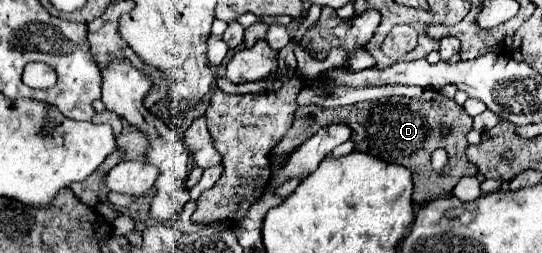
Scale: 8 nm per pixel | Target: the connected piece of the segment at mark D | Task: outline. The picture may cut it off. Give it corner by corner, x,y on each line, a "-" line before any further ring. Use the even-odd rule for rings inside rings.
425,90
419,98
391,96
383,100
359,102
359,104
339,106
339,108
321,108
317,104
299,106
295,110
291,132
287,132
287,136
283,136
283,140
275,146
273,156
285,158
285,154
291,154
319,128
329,124
347,124
353,130
351,140
355,142
355,150
409,168
413,172
413,184
415,184
413,202
419,206
429,200
449,196
461,176
477,174
477,168
465,156
465,150
469,146
467,132
473,128
473,118
465,112
463,106
455,104
455,100
451,98
445,98
437,90
-
441,126
447,126
449,134
441,134
-
435,148
445,148
451,156
451,162
443,170
443,174
435,174
431,168
431,152

